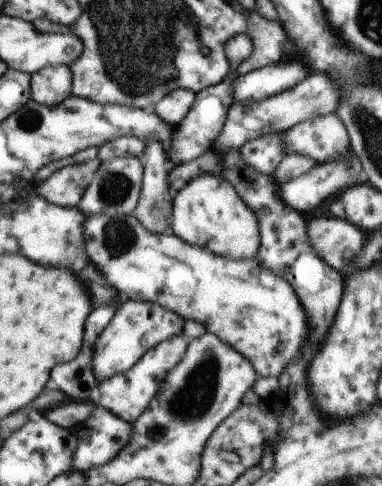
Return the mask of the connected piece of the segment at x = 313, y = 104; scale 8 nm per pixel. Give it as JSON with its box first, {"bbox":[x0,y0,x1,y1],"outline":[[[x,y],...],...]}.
{"bbox":[213,72,343,150],"outline":[[[310,72],[294,88],[279,92],[278,95],[272,95],[264,100],[248,103],[247,105],[232,103],[223,130],[214,139],[213,150],[239,149],[251,140],[260,139],[273,133],[283,133],[301,122],[311,121],[334,113],[338,101],[343,97],[341,90],[342,88],[331,81],[328,75]]]}

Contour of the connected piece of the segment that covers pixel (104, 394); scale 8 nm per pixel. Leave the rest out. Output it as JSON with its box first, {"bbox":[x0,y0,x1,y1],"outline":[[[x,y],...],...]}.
{"bbox":[98,334,189,424],"outline":[[[183,334],[163,340],[162,343],[152,347],[130,371],[114,375],[111,379],[98,384],[101,392],[99,404],[123,421],[128,421],[130,424],[134,423],[148,408],[152,398],[156,397],[156,393],[162,382],[165,381],[167,374],[184,358],[188,348],[189,340]]]}

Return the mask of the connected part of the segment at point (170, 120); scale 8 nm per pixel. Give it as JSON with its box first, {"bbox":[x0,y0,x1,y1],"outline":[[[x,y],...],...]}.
{"bbox":[155,89,196,125],"outline":[[[192,89],[172,91],[155,103],[155,112],[169,125],[179,125],[191,110],[196,95]]]}

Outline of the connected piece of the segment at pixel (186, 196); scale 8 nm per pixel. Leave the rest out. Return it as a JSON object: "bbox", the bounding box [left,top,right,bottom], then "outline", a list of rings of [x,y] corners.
{"bbox":[171,175,260,260],"outline":[[[204,175],[189,182],[173,198],[171,227],[174,235],[188,244],[228,258],[248,260],[260,248],[259,220],[239,195],[235,185],[220,175]]]}

